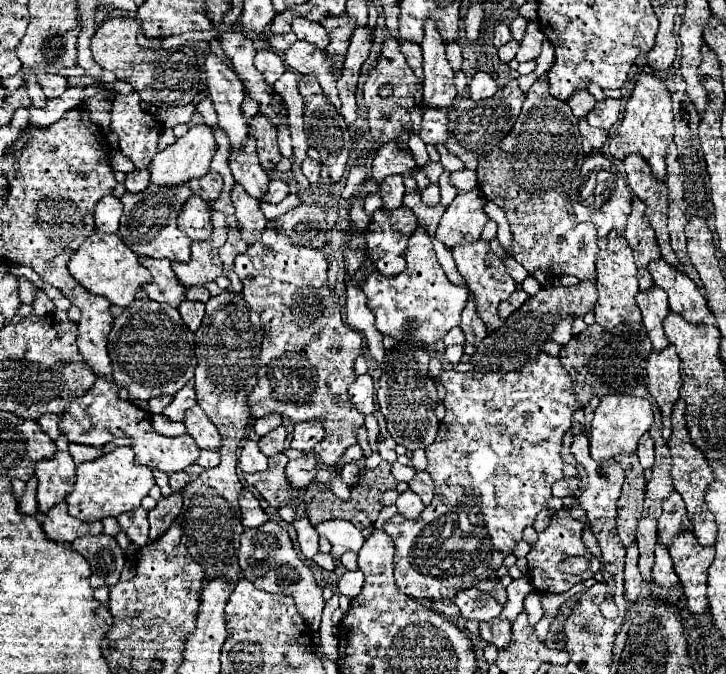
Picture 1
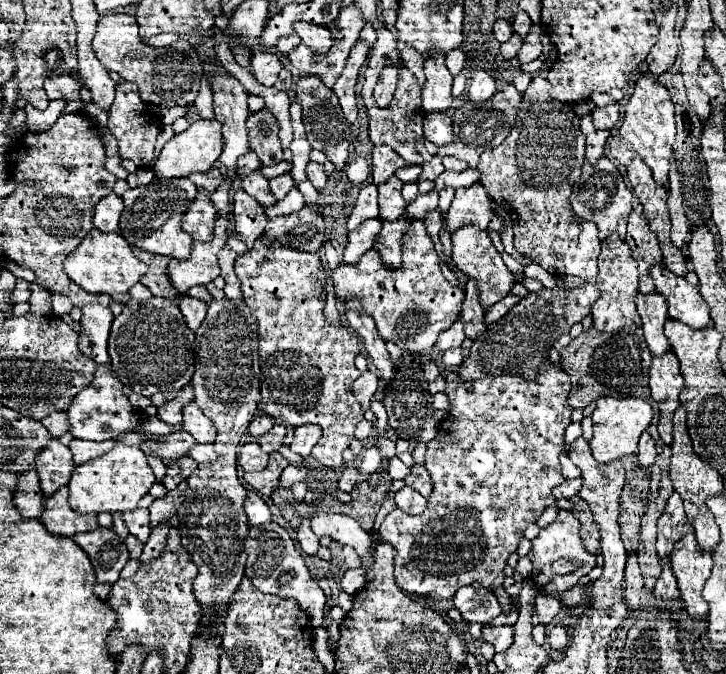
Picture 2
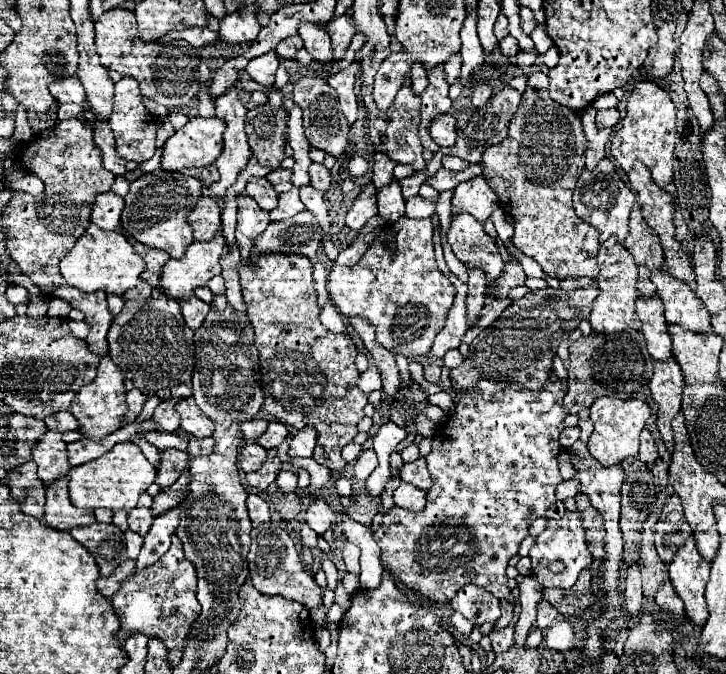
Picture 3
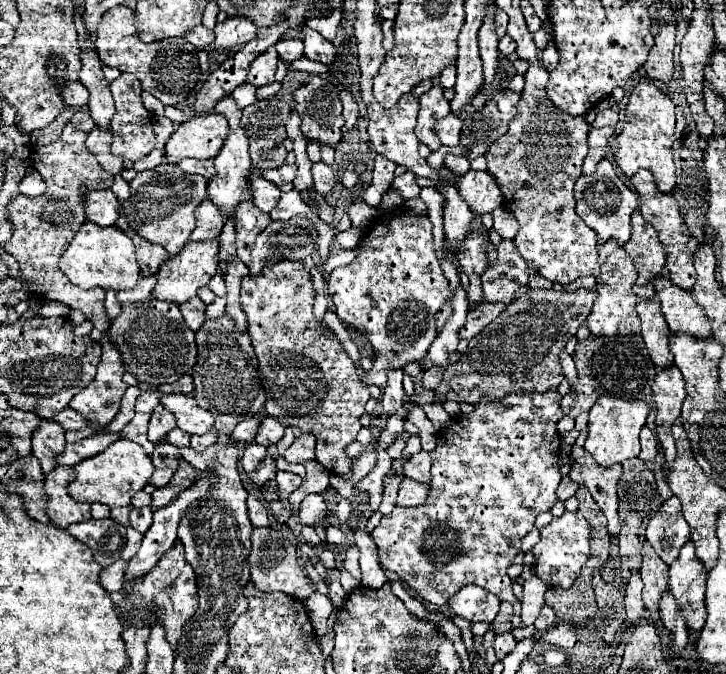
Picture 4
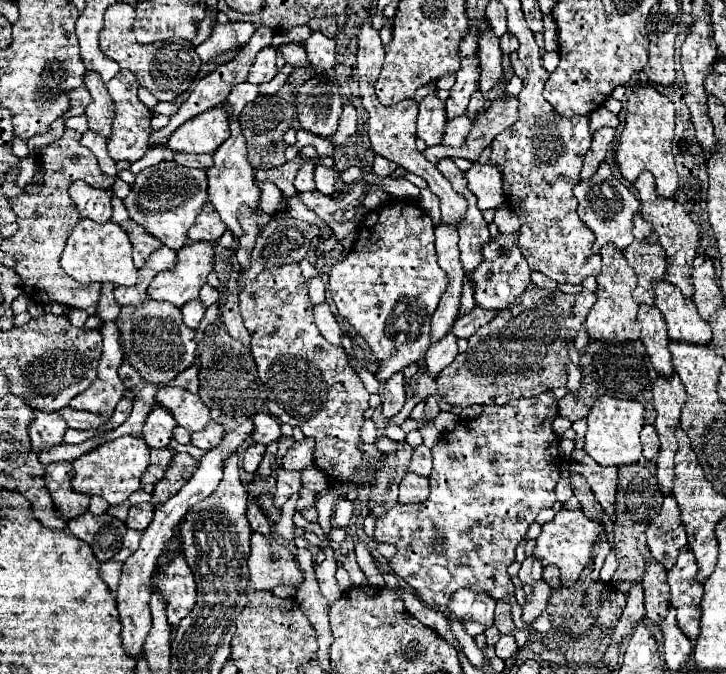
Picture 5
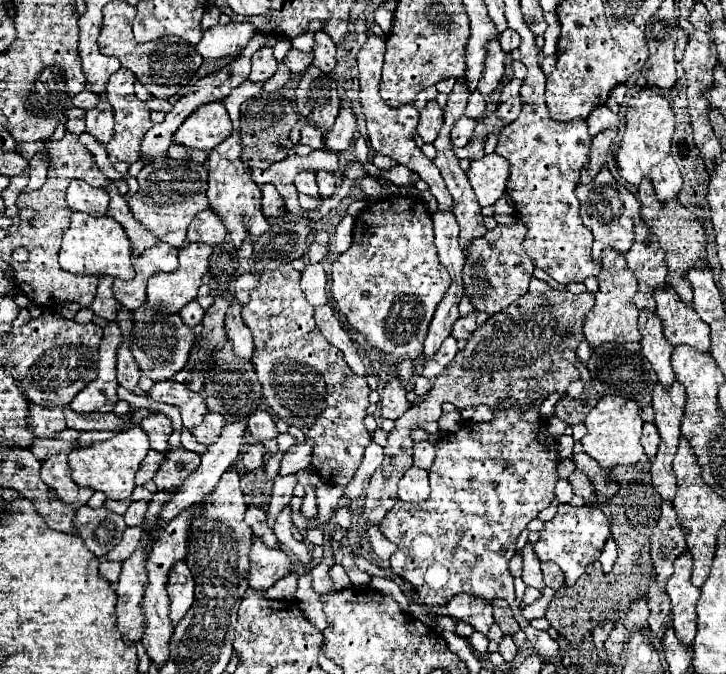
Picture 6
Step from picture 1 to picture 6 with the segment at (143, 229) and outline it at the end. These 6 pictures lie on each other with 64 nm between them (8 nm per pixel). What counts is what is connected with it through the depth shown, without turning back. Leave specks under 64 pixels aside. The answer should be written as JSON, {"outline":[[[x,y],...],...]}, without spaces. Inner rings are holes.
{"outline":[[[156,160],[140,170],[138,190],[128,198],[128,208],[138,222],[142,222],[156,238],[170,244],[172,248],[182,248],[186,240],[186,228],[192,218],[206,210],[206,182],[208,172],[202,164],[188,164],[176,160]]]}

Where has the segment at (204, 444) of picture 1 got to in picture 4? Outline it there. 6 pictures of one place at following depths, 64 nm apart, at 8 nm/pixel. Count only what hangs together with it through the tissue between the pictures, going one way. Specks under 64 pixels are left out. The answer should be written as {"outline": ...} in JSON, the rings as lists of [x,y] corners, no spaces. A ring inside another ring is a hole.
{"outline":[[[166,394],[162,396],[162,404],[178,418],[178,428],[188,434],[206,434],[214,426],[214,418],[210,412],[202,410],[192,396],[184,394]]]}

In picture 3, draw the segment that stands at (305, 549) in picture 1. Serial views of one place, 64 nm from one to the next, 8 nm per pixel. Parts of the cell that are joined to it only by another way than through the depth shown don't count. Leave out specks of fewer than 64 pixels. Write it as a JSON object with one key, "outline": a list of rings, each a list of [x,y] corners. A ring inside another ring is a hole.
{"outline":[[[302,526],[300,540],[302,540],[302,546],[306,546],[306,548],[316,548],[318,546],[318,534],[310,526]]]}

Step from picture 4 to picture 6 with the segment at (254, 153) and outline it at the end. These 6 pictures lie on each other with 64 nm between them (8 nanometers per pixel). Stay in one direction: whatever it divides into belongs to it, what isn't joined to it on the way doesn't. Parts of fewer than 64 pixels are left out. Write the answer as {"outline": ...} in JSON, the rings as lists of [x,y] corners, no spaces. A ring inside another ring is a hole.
{"outline":[[[260,94],[250,98],[242,104],[242,118],[240,118],[240,134],[242,134],[242,162],[250,168],[268,168],[274,162],[280,162],[288,156],[292,142],[288,140],[290,130],[296,126],[298,116],[292,110],[290,100],[280,98],[278,94]]]}

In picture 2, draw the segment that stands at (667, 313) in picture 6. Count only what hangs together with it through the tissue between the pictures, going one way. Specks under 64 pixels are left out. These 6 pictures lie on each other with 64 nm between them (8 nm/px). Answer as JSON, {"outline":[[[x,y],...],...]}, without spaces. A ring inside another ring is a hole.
{"outline":[[[664,264],[650,268],[656,290],[668,300],[668,316],[678,318],[690,328],[706,328],[710,322],[710,308],[704,302],[698,286],[692,286],[686,278],[672,274]]]}

